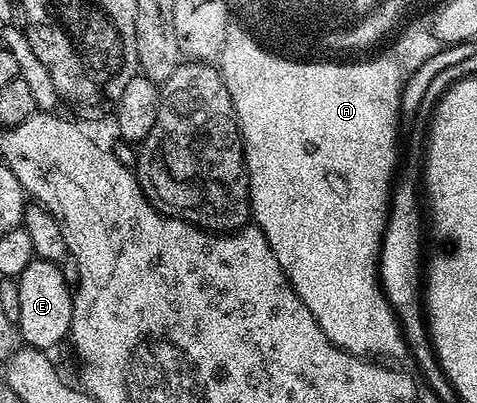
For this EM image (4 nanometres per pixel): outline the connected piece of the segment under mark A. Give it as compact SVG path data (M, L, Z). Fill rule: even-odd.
M229 27L224 34L224 46L222 47L222 55L220 57L220 71L228 94L232 94L232 106L236 110L236 118L238 119L238 129L242 131L242 151L246 153L246 173L248 174L248 182L250 183L250 211L252 213L253 223L262 231L264 238L268 238L268 246L272 250L272 254L276 254L276 262L280 262L280 266L284 270L284 274L289 278L290 284L296 290L296 294L300 294L300 298L304 302L304 306L308 306L308 310L312 310L312 318L316 318L316 322L320 326L320 330L324 330L324 334L338 348L344 349L345 352L351 352L353 356L361 356L363 358L385 358L390 362L398 362L403 355L407 355L406 338L402 335L402 327L398 325L398 318L395 316L390 304L386 301L386 295L382 293L382 286L378 279L378 254L382 250L382 235L386 229L386 215L390 212L390 189L392 181L395 179L394 163L398 160L398 136L399 129L399 108L401 106L402 91L396 87L396 73L394 72L394 64L386 64L383 68L373 68L364 70L336 70L334 73L328 70L312 70L302 73L289 66L289 64L281 64L280 62L270 62L268 57L260 54L259 50L254 48L251 39L247 35L243 35L243 30L236 27Z

